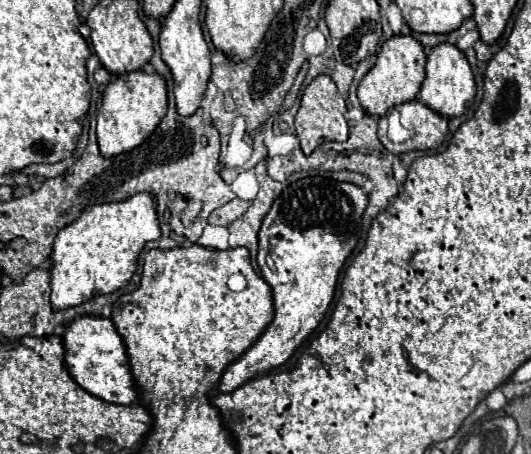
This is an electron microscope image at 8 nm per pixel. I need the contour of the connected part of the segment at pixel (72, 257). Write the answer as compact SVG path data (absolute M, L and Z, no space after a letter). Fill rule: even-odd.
M135 194L123 202L87 208L77 222L59 230L51 252L51 308L65 310L79 306L97 294L111 294L131 280L137 256L149 240L161 236L155 198Z

